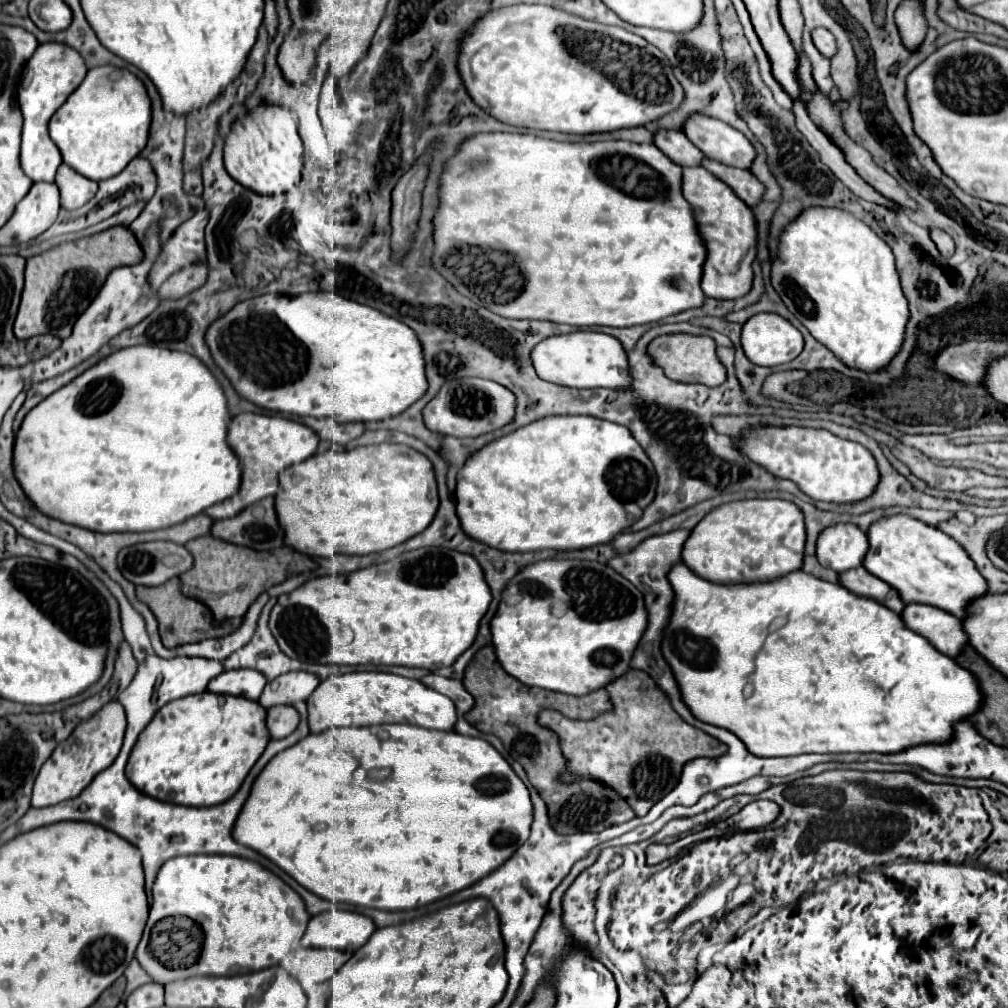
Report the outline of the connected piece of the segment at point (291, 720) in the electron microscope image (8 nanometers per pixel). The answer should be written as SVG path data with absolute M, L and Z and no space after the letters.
M271 706L267 708L267 728L271 738L289 736L299 724L299 714L293 706Z

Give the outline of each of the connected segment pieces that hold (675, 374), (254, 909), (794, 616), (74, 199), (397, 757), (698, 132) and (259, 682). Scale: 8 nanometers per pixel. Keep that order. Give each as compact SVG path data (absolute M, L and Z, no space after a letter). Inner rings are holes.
M663 334L657 340L653 340L653 344L649 344L649 352L655 360L657 366L663 368L663 372L671 378L671 380L687 380L687 382L701 382L701 384L709 384L709 386L719 386L725 382L727 378L727 370L725 366L719 362L717 354L715 354L715 340L709 336L693 336L693 334Z
M199 854L167 860L153 884L153 904L135 958L159 984L191 976L235 976L275 966L305 934L309 912L301 896L261 864L235 856Z
M683 562L675 564L669 570L669 584L673 588L673 604L671 604L671 618L663 630L661 638L661 654L673 670L677 680L679 692L691 714L713 726L721 726L735 736L749 748L755 756L797 756L797 754L837 754L837 752L879 752L879 754L893 754L901 752L913 744L927 744L929 740L949 740L953 736L953 724L965 720L973 708L977 708L977 684L973 684L973 676L963 668L953 664L953 658L937 652L923 636L911 632L903 626L903 620L893 610L877 604L875 600L867 600L861 596L853 596L841 584L825 582L803 570L789 572L789 576L781 576L767 582L739 582L739 584L713 584L709 580L701 580L693 570L689 570Z
M61 164L55 176L55 184L61 192L61 208L75 210L89 202L97 192L97 182L81 176L67 164Z
M379 724L379 726L349 726L349 728L329 728L319 734L309 734L305 740L299 740L297 746L291 746L279 756L273 756L263 772L255 778L249 798L245 800L235 826L233 838L247 848L263 854L271 862L275 862L281 870L285 870L291 878L295 878L309 892L331 900L331 902L347 902L355 906L367 906L377 910L411 910L435 902L443 896L459 892L495 868L499 868L513 852L525 844L529 838L529 828L533 820L533 804L529 800L529 790L511 770L507 760L485 740L463 736L457 732L441 732L427 730L411 724ZM371 772L383 772L385 778L375 780Z
M691 114L683 124L683 132L707 158L745 170L753 164L755 150L749 140L739 130L717 118Z
M235 668L235 670L223 670L221 674L217 674L207 684L207 690L217 692L217 694L231 694L231 696L243 696L249 700L257 700L265 684L267 680L259 672L253 672L249 668L247 670Z

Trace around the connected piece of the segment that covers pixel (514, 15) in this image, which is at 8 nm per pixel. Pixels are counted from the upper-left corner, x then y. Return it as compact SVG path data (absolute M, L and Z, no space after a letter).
M513 4L513 6L505 6L505 8L497 8L491 10L487 14L483 14L461 38L461 52L459 52L459 60L457 60L457 70L459 76L463 80L463 86L467 90L467 94L471 96L471 100L485 110L489 116L511 124L511 126L519 126L519 128L533 128L533 130L553 130L553 132L567 132L567 134L593 134L593 132L611 132L611 130L619 130L619 128L631 128L631 126L641 126L645 122L651 122L667 112L671 112L675 106L681 104L683 100L683 88L679 86L679 82L673 78L671 68L665 66L667 58L659 48L653 48L647 40L643 40L637 34L631 34L619 26L605 26L599 22L591 22L585 18L579 18L575 14L569 14L565 10L553 8L553 6L543 6L543 4Z

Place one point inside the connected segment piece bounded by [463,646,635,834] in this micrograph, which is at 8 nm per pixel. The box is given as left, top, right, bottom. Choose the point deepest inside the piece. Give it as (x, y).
(503, 706)

